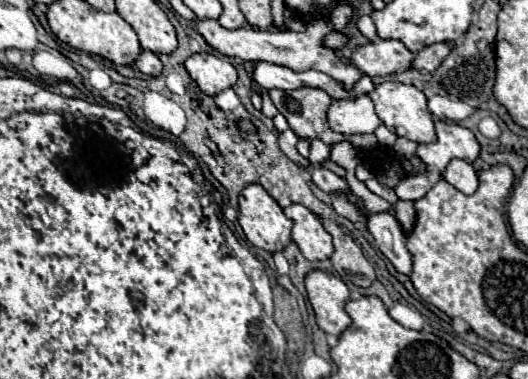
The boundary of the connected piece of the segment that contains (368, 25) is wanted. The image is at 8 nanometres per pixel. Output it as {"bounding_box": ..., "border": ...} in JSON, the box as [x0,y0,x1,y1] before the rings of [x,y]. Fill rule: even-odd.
{"bounding_box":[358,16,378,42],"border":[[[360,16],[360,18],[358,18],[358,28],[360,28],[360,32],[362,32],[368,40],[372,40],[372,42],[378,40],[376,24],[374,24],[374,20],[372,20],[370,16]]]}

